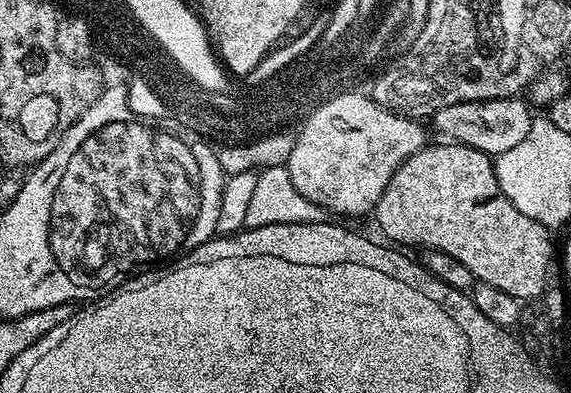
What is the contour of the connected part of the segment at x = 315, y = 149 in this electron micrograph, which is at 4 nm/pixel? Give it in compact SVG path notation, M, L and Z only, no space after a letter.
M343 96L343 100L327 104L306 125L289 154L285 167L289 178L293 178L293 186L328 213L336 212L339 216L374 213L395 171L428 143L427 132L418 119L397 113L376 111L367 100L359 100L359 96Z

